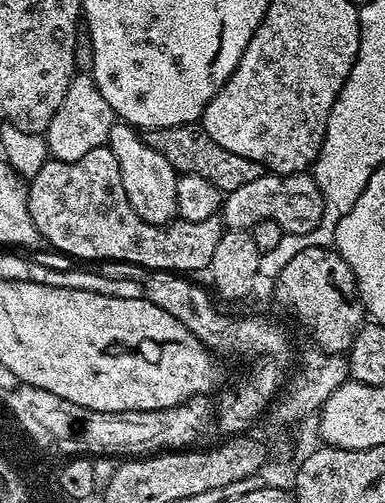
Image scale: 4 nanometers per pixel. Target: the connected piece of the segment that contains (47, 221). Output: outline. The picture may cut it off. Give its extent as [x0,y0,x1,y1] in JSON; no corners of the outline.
[27,145,226,273]

